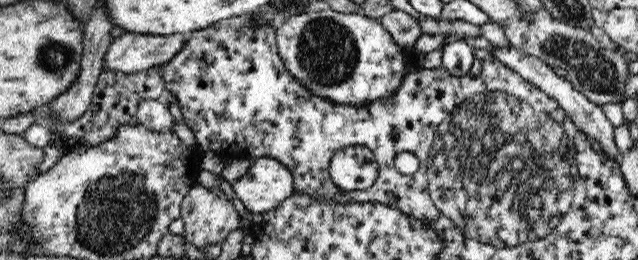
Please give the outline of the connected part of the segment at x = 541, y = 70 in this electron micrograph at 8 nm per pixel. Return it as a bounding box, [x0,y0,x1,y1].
[489,45,621,159]

